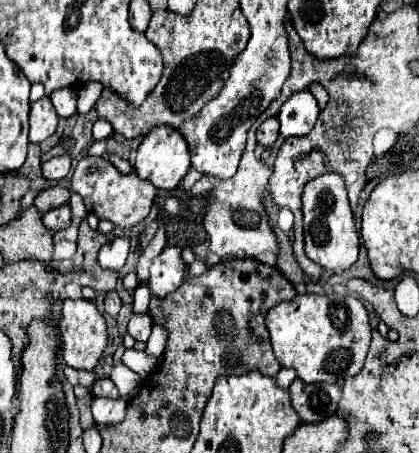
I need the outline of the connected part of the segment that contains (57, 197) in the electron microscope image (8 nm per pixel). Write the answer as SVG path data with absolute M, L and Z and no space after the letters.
M48 187L38 193L38 197L34 199L34 205L40 213L46 213L50 209L66 205L70 197L72 197L72 191L68 187Z

